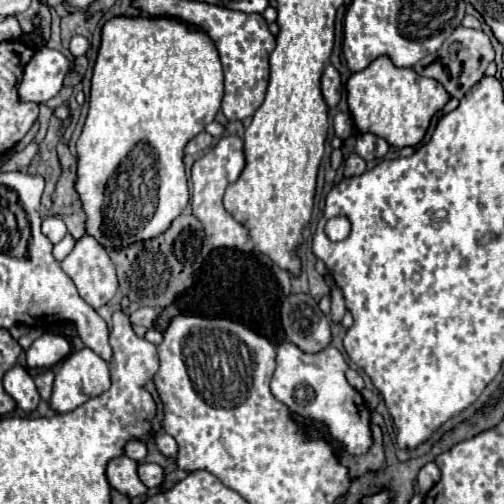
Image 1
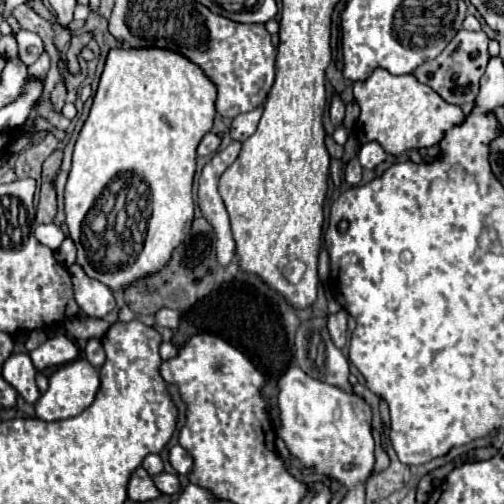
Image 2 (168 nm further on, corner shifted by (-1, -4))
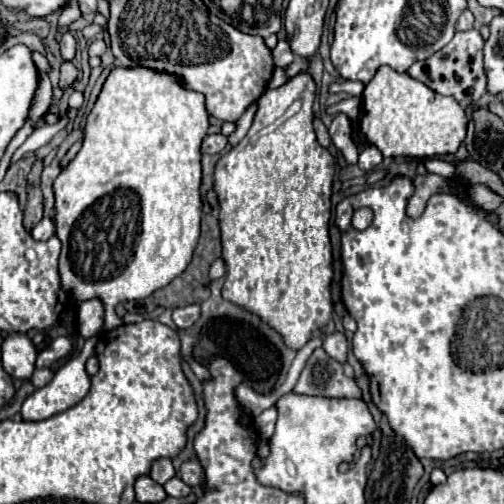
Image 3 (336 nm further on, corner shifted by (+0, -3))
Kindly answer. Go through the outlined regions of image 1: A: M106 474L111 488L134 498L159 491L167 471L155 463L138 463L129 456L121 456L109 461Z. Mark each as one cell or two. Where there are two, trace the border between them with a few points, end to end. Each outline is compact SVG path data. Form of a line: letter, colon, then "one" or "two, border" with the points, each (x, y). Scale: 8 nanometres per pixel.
A: two, border (138, 463), (138, 477), (151, 491)

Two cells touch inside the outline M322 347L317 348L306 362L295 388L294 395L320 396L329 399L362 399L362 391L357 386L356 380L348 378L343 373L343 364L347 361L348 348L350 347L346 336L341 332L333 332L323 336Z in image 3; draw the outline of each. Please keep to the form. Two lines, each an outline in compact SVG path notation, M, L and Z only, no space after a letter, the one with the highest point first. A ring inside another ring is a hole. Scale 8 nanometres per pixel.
M335 331L323 337L322 347L326 355L331 356L333 360L337 360L341 365L345 364L347 361L348 348L350 347L346 336L341 332Z
M323 347L317 348L306 364L292 390L294 395L362 399L362 391L356 380L345 376L341 363L326 355Z

